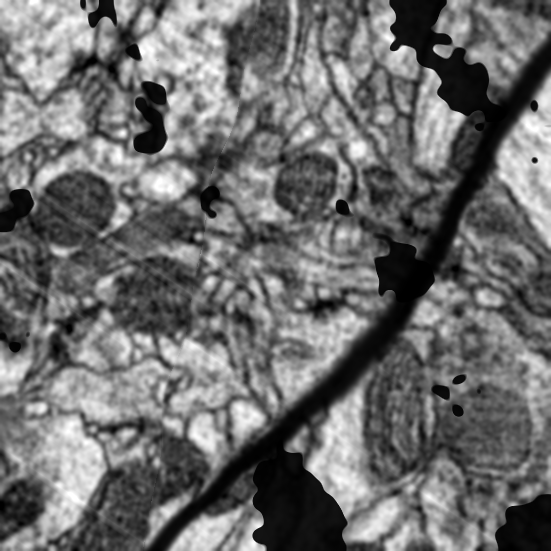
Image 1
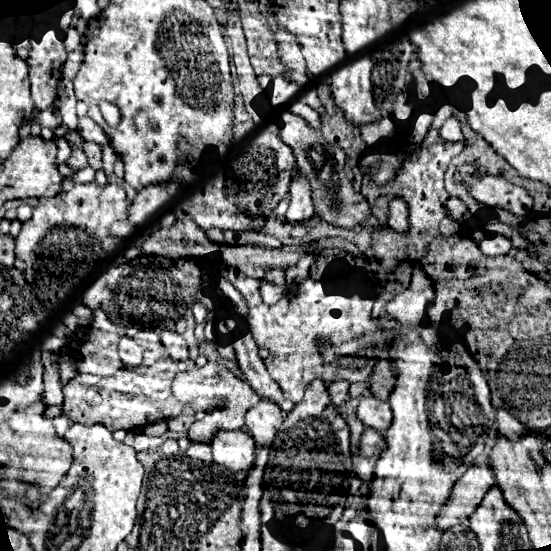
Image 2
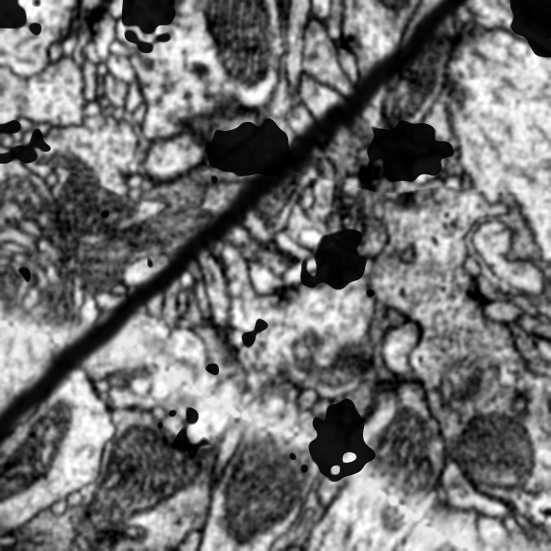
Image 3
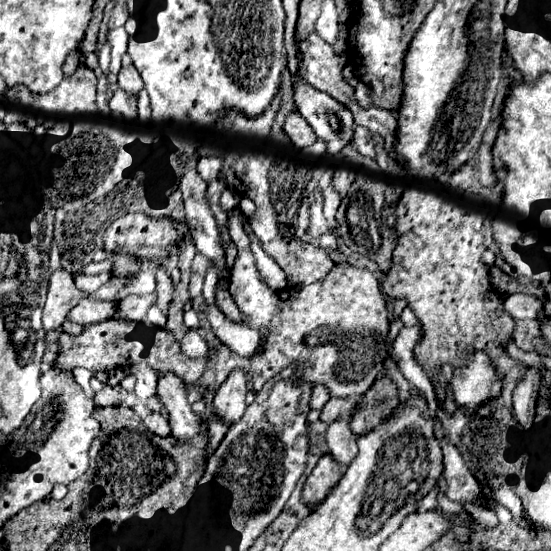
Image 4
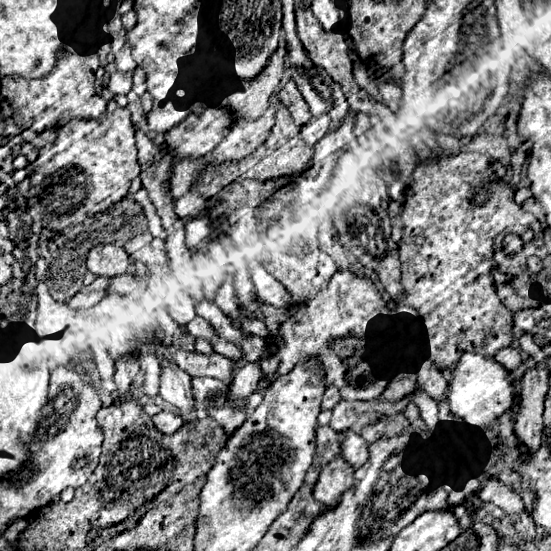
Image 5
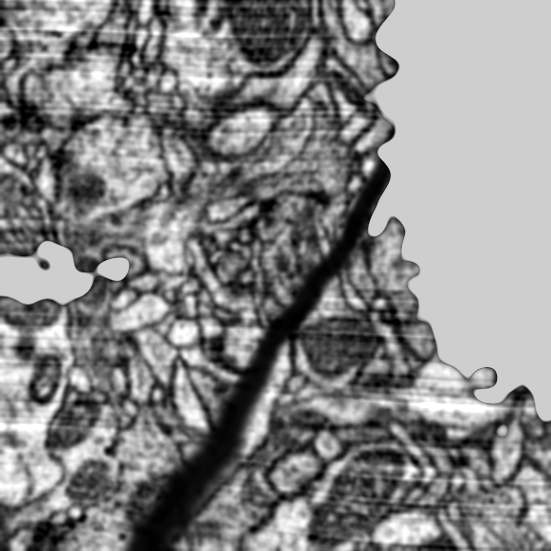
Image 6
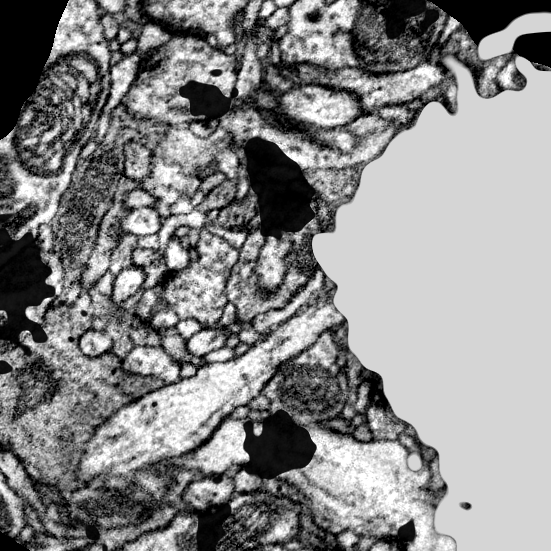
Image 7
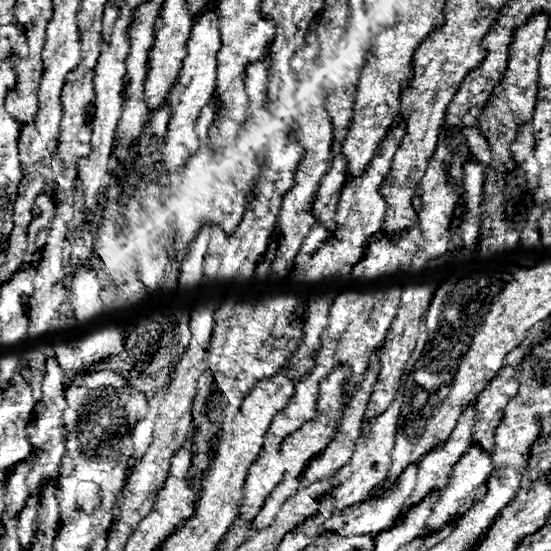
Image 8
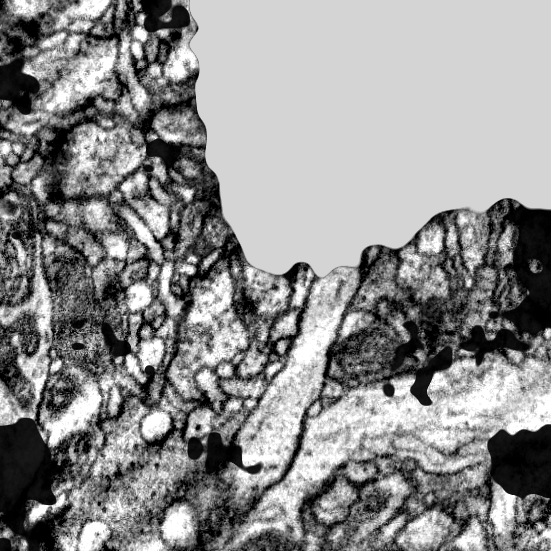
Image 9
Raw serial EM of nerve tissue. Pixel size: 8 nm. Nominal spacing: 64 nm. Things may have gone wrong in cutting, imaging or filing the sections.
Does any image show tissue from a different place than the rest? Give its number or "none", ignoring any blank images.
8

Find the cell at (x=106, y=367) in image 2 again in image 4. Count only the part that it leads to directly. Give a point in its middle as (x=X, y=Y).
(x=121, y=267)

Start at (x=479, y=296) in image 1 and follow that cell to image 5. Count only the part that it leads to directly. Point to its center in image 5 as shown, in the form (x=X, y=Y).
(x=535, y=322)

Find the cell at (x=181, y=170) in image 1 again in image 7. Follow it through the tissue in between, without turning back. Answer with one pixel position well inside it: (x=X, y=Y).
(x=319, y=108)

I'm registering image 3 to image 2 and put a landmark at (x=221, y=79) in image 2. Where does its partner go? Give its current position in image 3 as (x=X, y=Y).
(x=268, y=72)

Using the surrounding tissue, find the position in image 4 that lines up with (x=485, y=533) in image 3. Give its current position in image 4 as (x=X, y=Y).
(x=487, y=528)

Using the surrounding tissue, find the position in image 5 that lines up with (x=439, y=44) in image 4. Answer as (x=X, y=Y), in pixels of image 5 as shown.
(x=434, y=34)

